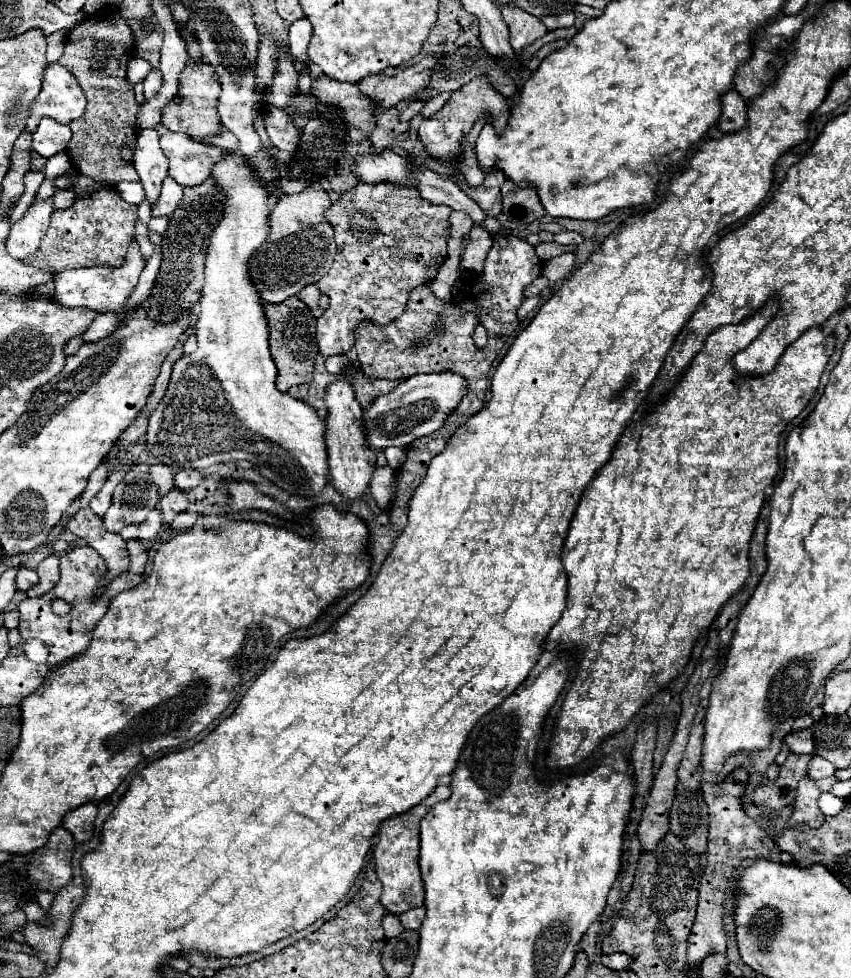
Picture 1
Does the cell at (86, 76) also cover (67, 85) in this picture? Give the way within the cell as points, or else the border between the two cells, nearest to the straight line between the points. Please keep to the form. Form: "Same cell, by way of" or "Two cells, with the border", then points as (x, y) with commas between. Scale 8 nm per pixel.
Two cells, with the border (59, 62), (60, 65), (63, 65), (75, 76), (86, 98), (85, 113), (78, 120), (73, 120), (69, 125)

